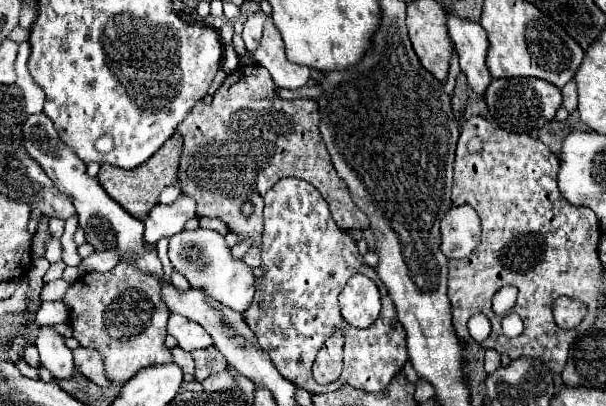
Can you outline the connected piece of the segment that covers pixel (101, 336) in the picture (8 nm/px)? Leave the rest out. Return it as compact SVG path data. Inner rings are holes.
M126 259L112 271L80 275L66 291L64 303L70 313L72 337L102 355L110 383L124 385L142 367L172 361L164 345L170 311L160 297L160 287L156 279L136 271Z

